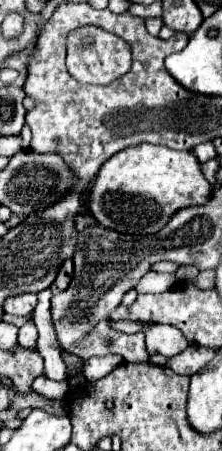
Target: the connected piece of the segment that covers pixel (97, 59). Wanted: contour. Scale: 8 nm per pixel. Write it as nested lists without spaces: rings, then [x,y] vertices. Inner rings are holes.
[[[84,25],[84,27],[78,27],[78,29],[70,31],[68,37],[66,37],[66,49],[68,49],[68,71],[80,83],[110,85],[118,77],[122,77],[130,69],[130,63],[132,63],[130,45],[124,39],[120,39],[118,35],[114,35],[110,31],[104,31],[102,27],[94,27],[94,25]],[[84,37],[92,37],[94,45],[80,47],[80,41]]]

